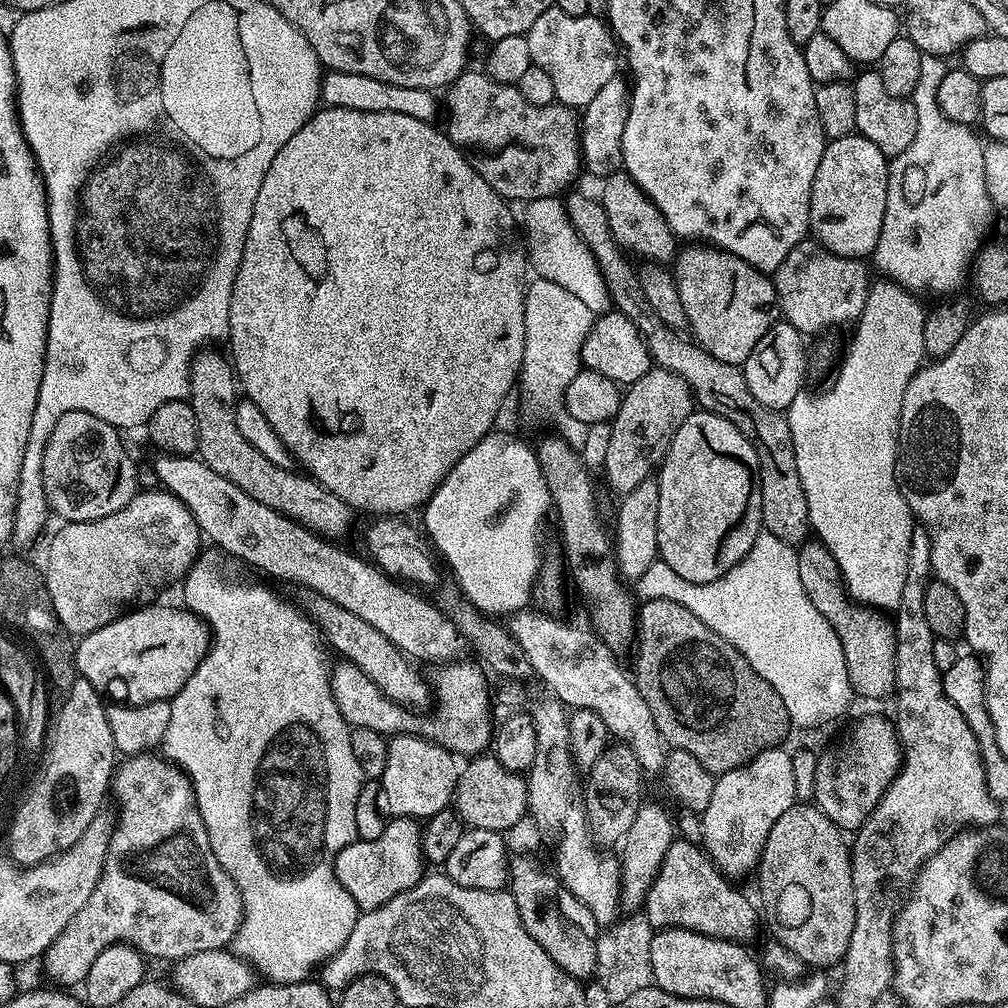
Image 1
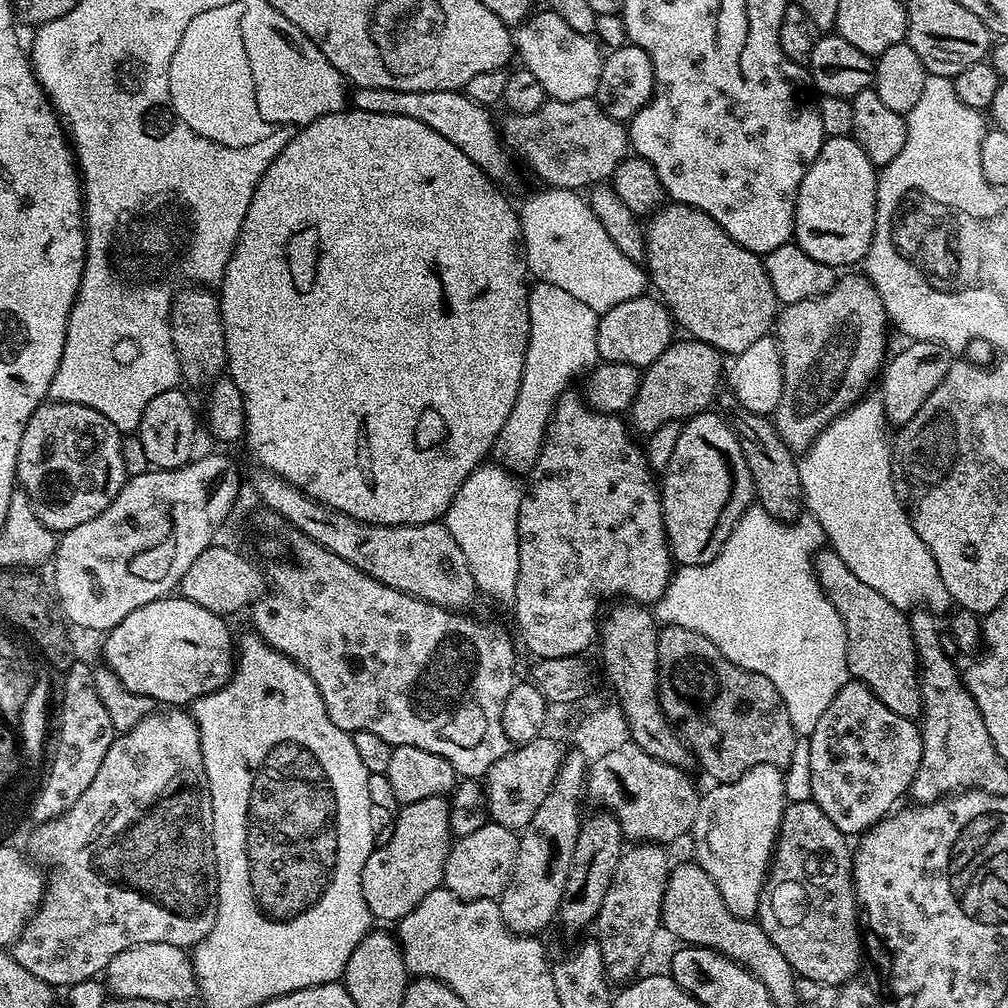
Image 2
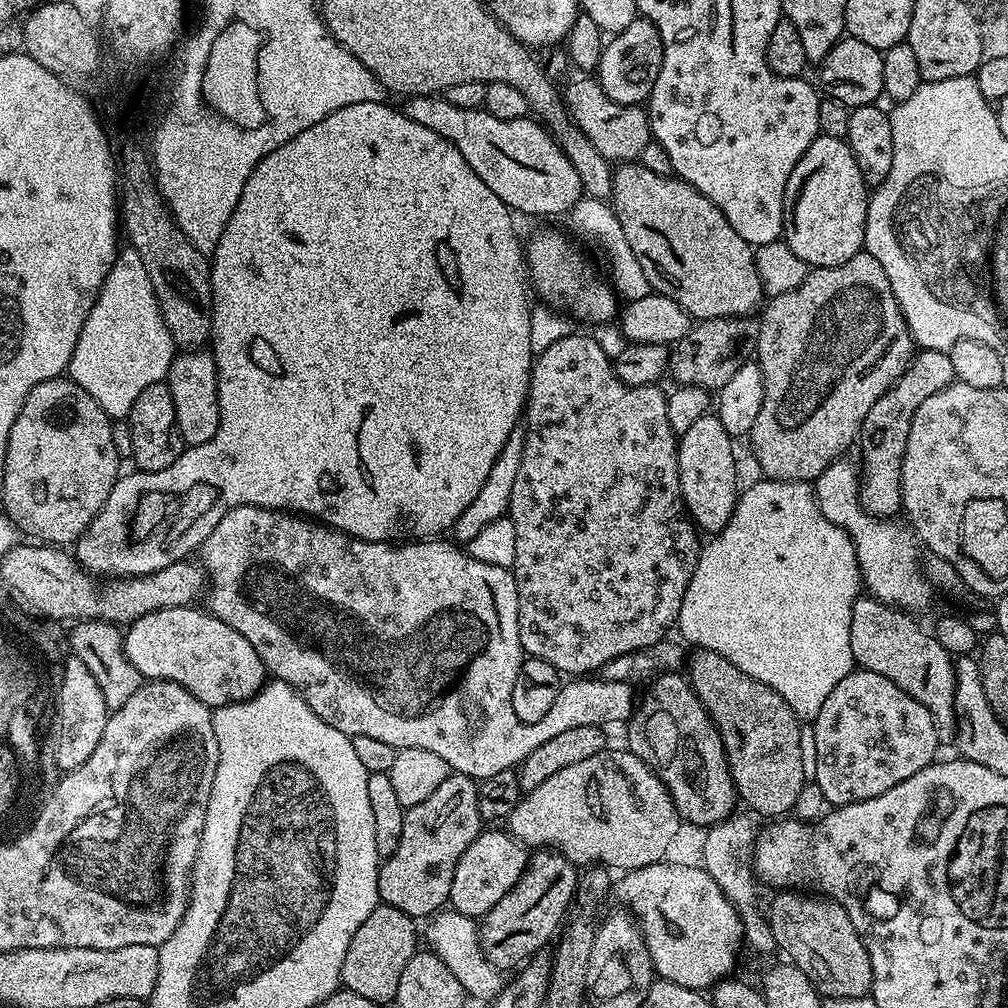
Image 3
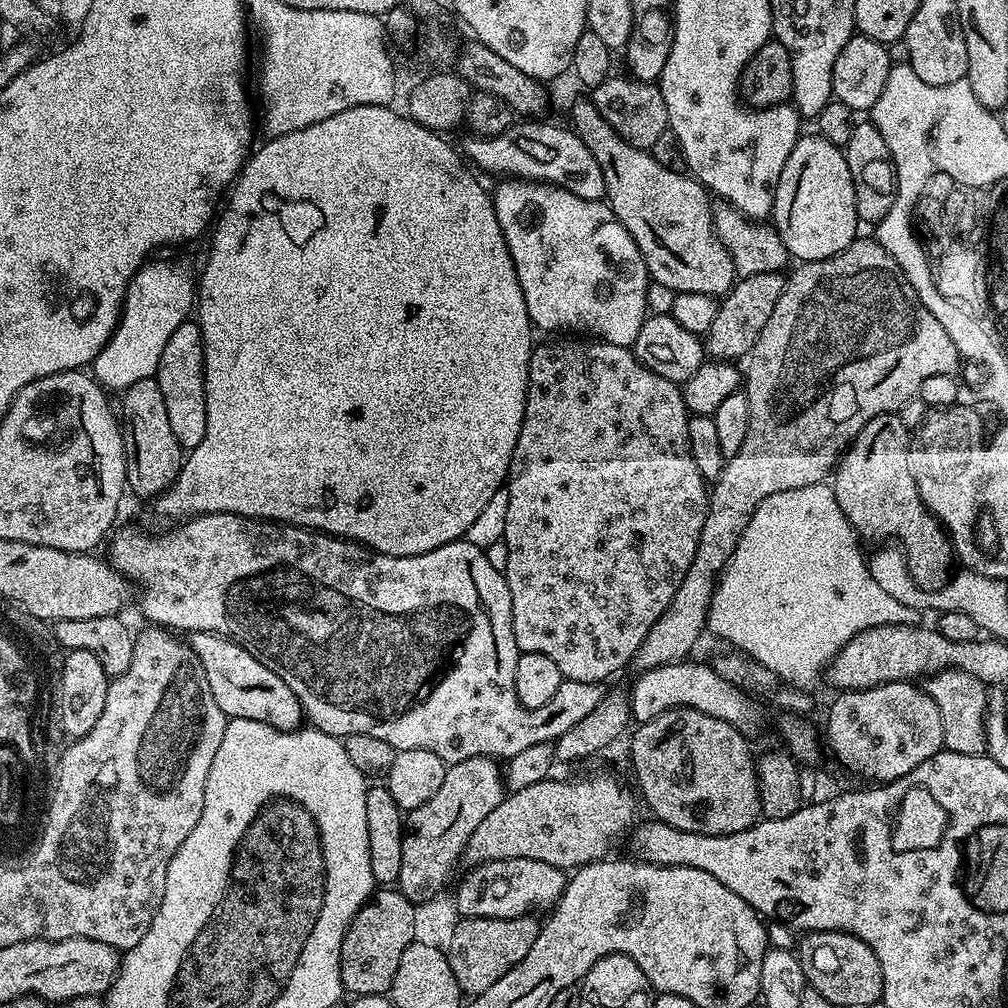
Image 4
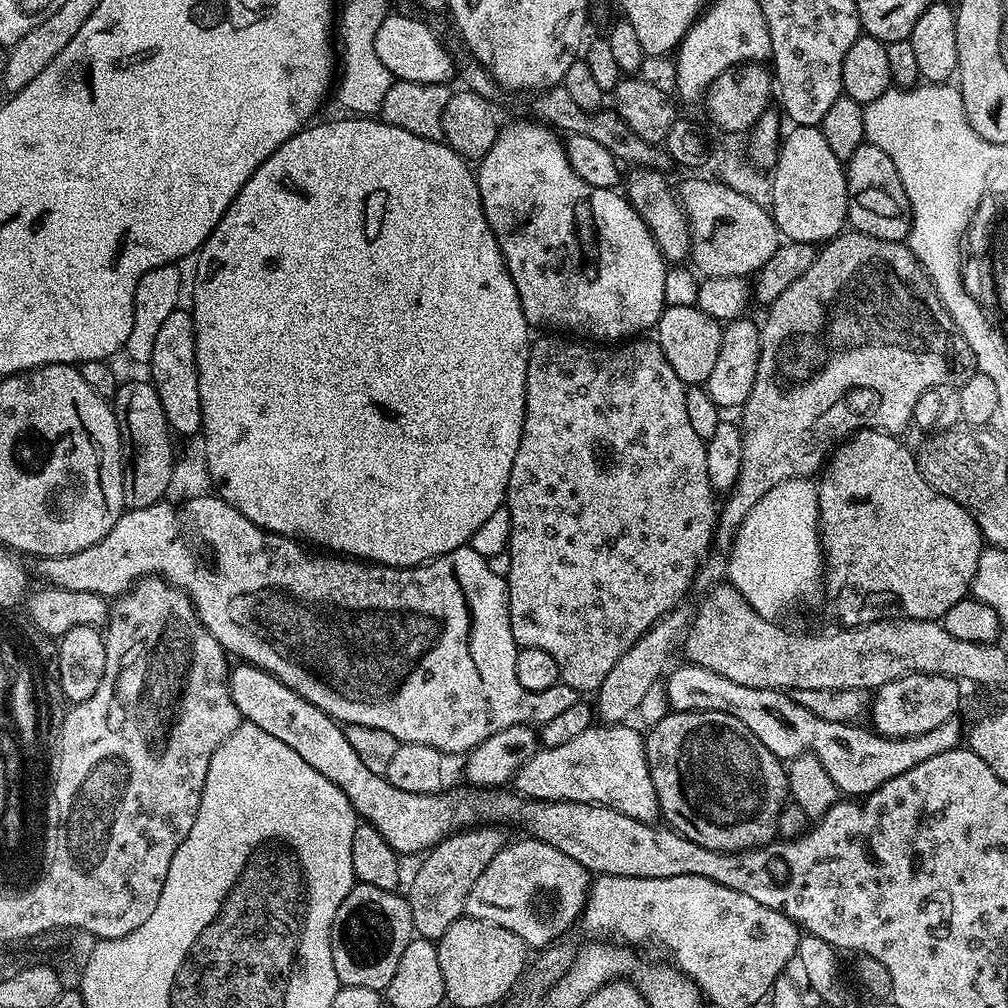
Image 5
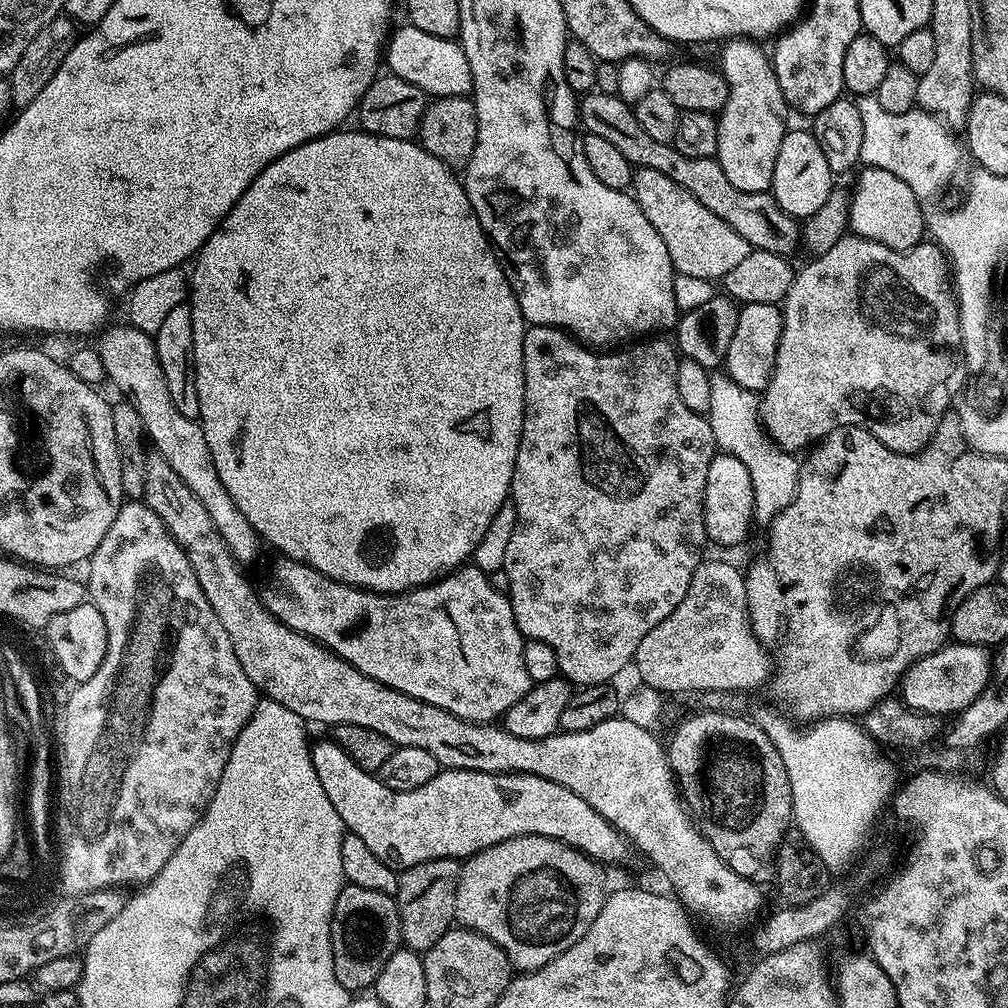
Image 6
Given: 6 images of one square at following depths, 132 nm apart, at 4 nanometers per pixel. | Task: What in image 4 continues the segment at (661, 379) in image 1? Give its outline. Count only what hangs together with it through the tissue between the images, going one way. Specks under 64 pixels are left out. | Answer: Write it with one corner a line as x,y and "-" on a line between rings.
784,272
740,276
732,289
724,293
714,314
714,322
703,337
707,355
713,361
736,362
739,356
740,359
747,357
754,342
758,342
758,334
762,334
762,326
766,326
778,298
782,298
785,279

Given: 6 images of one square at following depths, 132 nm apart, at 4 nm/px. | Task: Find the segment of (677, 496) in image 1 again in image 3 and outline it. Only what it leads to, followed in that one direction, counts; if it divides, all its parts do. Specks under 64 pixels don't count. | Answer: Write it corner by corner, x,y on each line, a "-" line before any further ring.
715,414
698,418
690,430
678,436
678,474
680,493
692,523
701,533
715,534
723,530
736,509
736,452
732,449
734,437
722,426

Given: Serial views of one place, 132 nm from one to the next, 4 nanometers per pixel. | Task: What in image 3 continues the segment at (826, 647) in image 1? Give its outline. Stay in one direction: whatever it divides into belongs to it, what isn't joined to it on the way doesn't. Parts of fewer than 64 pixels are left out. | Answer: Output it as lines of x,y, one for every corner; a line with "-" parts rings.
760,478
757,484
752,484
748,489
741,491
736,497
736,509
726,522
726,526
720,532
711,537
712,540
703,545
700,549
698,566
690,578
690,586
686,586
686,594
682,598
680,607
680,618
678,629
685,636
683,639
689,645
697,649
705,648
714,654
722,654
738,670
746,670
750,678
758,678
758,682
766,682
794,710
797,717
815,718
818,710
822,710
822,702
826,702
826,697
846,674
854,671
854,661
850,650
850,614
854,602
862,594
862,577
860,574
860,563
856,557
856,547
849,538
848,532
844,528
839,528
830,518
822,514
820,504
816,501
816,493
811,483
802,480
769,480

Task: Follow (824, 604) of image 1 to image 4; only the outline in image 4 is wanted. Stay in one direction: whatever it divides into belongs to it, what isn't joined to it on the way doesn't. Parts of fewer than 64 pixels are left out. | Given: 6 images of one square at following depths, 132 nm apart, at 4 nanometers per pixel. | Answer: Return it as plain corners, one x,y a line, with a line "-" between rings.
947,668
945,672
935,672
923,681
925,692
934,698
934,706
938,706
938,714
942,714
942,734
944,735
944,748
958,754
970,754
971,756
985,755
988,743
984,733
984,714
988,707
989,685
983,684
974,674
966,674
966,670

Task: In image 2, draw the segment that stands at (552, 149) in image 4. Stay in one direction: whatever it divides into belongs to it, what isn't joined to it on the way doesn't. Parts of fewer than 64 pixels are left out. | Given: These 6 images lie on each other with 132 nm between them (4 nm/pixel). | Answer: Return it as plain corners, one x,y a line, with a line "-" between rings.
356,88
351,93
350,100
354,103
355,111
370,114
394,114
402,118
414,118
418,122
426,122
430,130
438,130
446,142
454,142
470,162
474,162
484,171
493,182
501,182
512,172
512,160
506,147
501,129
492,121
487,107
475,104
463,91
450,90
386,90
385,88

